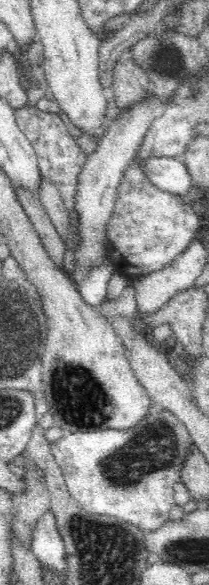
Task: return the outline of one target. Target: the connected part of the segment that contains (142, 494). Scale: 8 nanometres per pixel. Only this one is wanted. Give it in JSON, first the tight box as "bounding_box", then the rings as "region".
{"bounding_box":[51,406,192,532],"region":[[[152,406],[147,417],[131,430],[107,429],[103,431],[79,431],[65,433],[61,438],[51,441],[54,460],[61,468],[69,495],[77,501],[85,512],[96,516],[111,516],[119,521],[152,532],[169,520],[169,513],[177,502],[174,485],[181,480],[181,469],[192,437],[187,427],[170,411],[157,412]]]}

